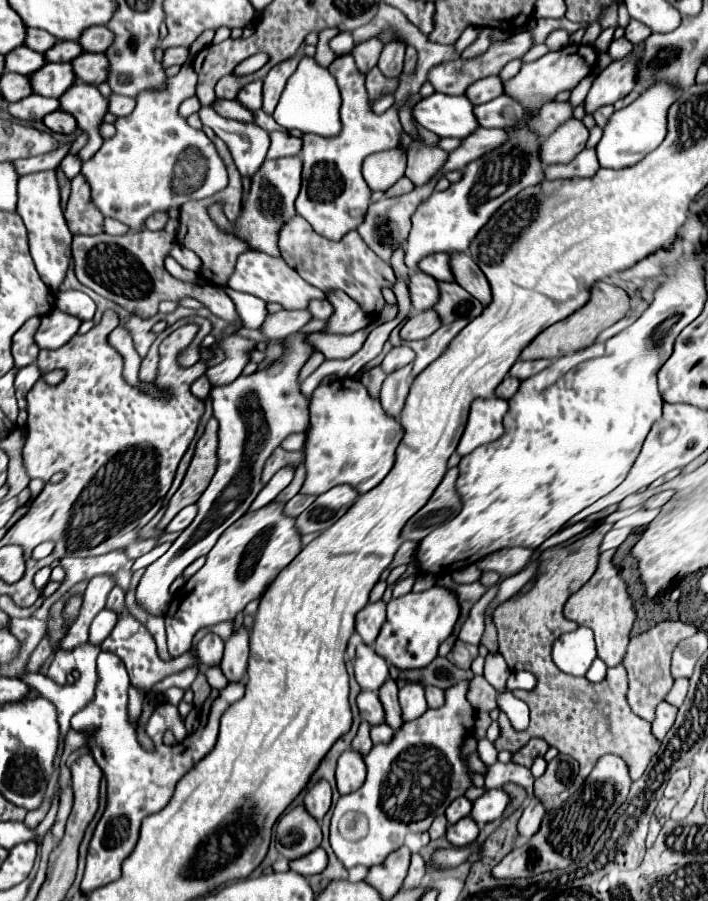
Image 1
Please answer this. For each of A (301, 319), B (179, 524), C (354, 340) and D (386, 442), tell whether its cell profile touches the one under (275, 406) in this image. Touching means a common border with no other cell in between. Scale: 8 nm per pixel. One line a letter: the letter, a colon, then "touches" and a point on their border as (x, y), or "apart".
A: touches (292, 333)
B: touches (194, 517)
C: touches (310, 343)
D: touches (309, 411)

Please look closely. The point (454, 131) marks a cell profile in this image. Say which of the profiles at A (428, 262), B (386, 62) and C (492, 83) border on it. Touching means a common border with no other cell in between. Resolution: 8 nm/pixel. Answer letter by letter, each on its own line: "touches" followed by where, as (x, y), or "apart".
A: apart
B: apart
C: touches (468, 100)

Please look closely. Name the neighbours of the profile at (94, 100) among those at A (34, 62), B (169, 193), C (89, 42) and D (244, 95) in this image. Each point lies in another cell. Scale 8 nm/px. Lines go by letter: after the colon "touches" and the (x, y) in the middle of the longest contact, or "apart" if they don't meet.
A: apart
B: touches (95, 153)
C: apart
D: apart

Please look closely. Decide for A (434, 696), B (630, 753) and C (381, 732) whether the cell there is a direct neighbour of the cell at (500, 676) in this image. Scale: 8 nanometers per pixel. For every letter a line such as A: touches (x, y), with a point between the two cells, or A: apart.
A: apart
B: touches (505, 661)
C: apart

